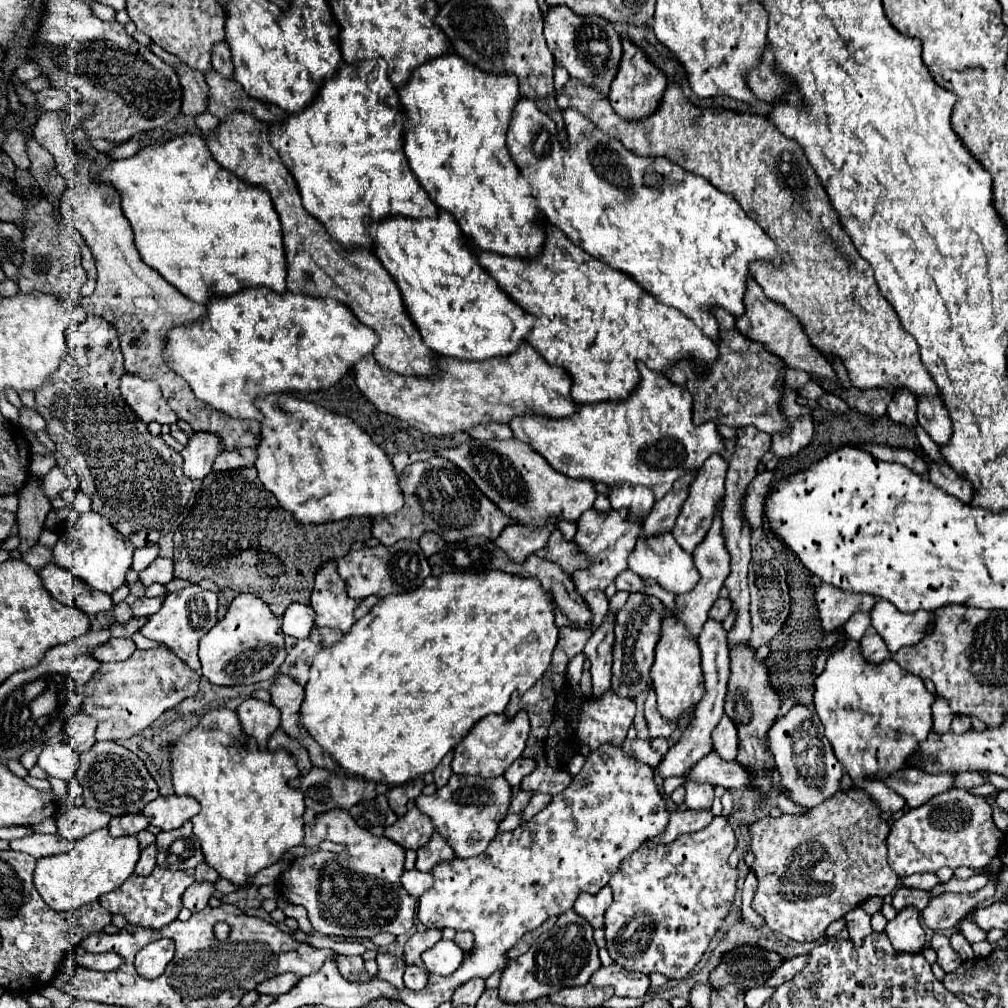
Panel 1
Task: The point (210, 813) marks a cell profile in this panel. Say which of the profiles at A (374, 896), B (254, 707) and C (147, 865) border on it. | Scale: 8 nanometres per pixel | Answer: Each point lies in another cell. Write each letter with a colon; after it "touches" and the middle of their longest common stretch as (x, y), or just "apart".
A: touches (303, 833)
B: touches (247, 733)
C: apart

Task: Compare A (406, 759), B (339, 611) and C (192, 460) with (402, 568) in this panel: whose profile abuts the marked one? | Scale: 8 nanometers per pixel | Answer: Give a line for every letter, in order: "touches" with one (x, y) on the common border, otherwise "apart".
A: touches (408, 590)
B: touches (344, 583)
C: apart

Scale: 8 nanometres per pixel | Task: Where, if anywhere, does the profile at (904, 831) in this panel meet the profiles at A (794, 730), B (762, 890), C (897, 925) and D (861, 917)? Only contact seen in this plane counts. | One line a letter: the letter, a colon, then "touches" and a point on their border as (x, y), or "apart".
A: apart
B: touches (887, 853)
C: apart
D: apart

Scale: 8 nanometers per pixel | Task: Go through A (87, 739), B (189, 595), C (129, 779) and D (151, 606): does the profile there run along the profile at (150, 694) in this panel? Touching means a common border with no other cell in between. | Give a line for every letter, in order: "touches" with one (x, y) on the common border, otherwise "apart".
A: touches (96, 721)
B: touches (180, 658)
C: touches (107, 740)
D: apart

